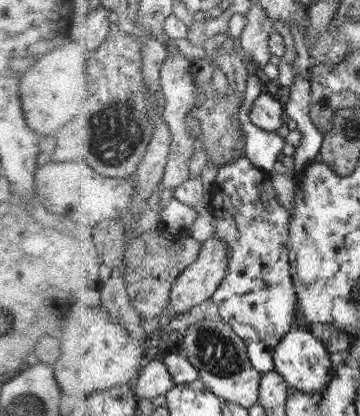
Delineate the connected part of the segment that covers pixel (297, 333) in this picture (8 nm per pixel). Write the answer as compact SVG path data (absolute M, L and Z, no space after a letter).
M296 316L292 331L274 353L274 361L276 361L276 369L286 378L293 390L316 393L316 391L324 391L324 387L331 382L332 375L335 374L330 355L324 341L318 339L310 330L302 328Z

